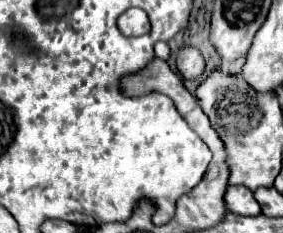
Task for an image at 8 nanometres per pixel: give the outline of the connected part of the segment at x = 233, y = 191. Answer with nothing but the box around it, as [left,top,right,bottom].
[225,185,261,215]

